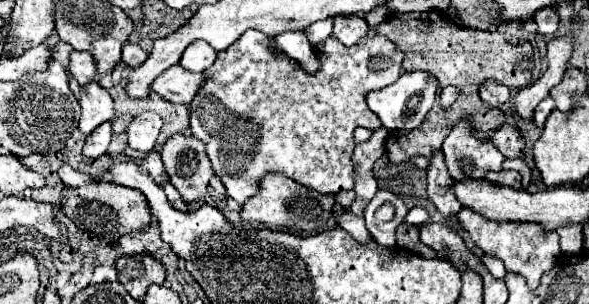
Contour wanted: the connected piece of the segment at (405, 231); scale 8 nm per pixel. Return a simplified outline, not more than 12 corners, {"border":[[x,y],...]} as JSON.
{"border":[[401,223],[397,245],[431,259],[437,251],[419,241],[419,225]]}

